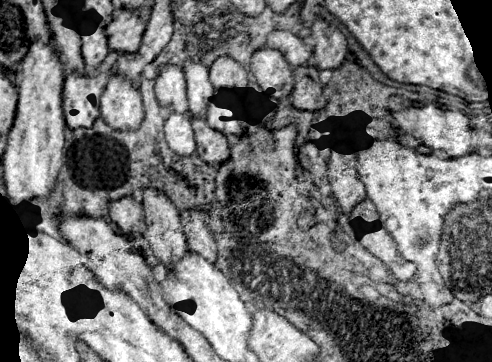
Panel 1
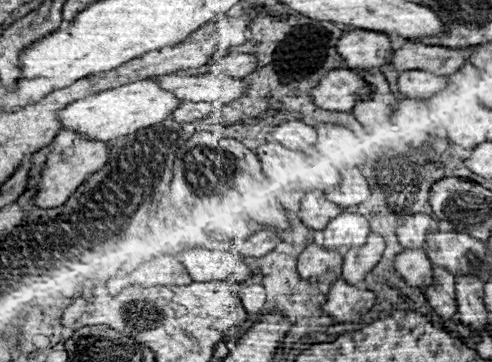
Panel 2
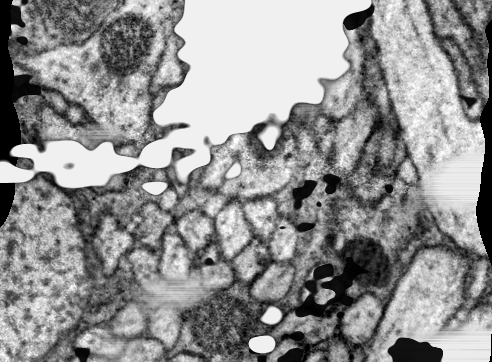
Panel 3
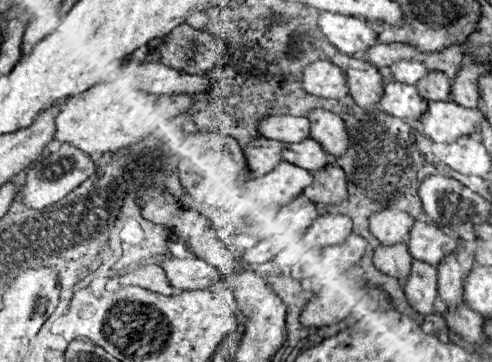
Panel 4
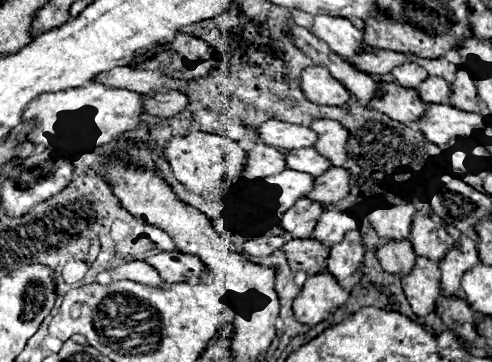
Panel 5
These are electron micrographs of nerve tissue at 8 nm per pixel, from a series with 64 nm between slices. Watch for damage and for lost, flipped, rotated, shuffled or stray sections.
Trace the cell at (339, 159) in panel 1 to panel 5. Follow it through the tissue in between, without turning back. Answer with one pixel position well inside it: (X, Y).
(176, 268)

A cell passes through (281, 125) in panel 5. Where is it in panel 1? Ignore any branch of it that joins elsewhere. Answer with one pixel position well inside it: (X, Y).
(180, 131)

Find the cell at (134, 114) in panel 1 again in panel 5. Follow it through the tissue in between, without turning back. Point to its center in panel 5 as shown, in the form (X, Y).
(319, 87)

